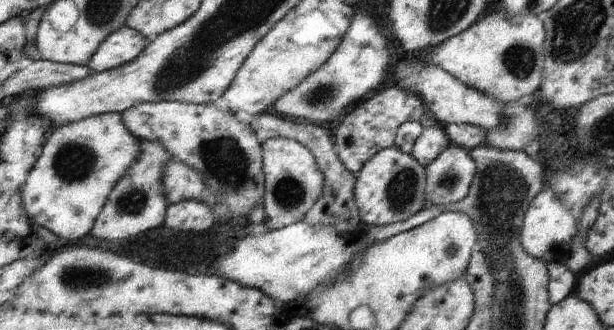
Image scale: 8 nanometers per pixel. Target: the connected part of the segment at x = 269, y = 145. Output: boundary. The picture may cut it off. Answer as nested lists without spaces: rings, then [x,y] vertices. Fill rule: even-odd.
[[[284,137],[267,139],[262,147],[263,177],[265,177],[265,193],[263,209],[265,211],[265,227],[267,231],[281,229],[303,221],[307,212],[323,195],[323,173],[317,161],[307,147],[298,141]]]

